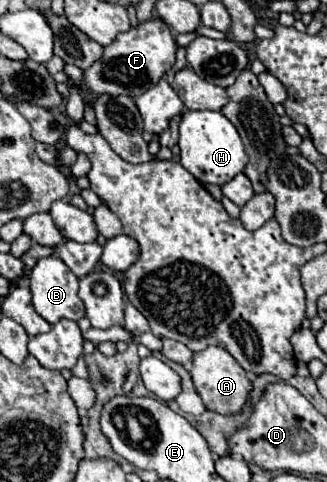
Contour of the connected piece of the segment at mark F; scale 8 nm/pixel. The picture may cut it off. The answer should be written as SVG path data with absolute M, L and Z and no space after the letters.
M155 17L151 21L139 23L137 27L119 33L117 39L109 47L105 47L103 57L85 71L85 85L89 91L79 93L83 99L87 97L95 99L99 93L137 97L155 83L159 83L159 79L173 67L175 53L177 53L175 37L171 33L171 27L167 27L163 19Z

